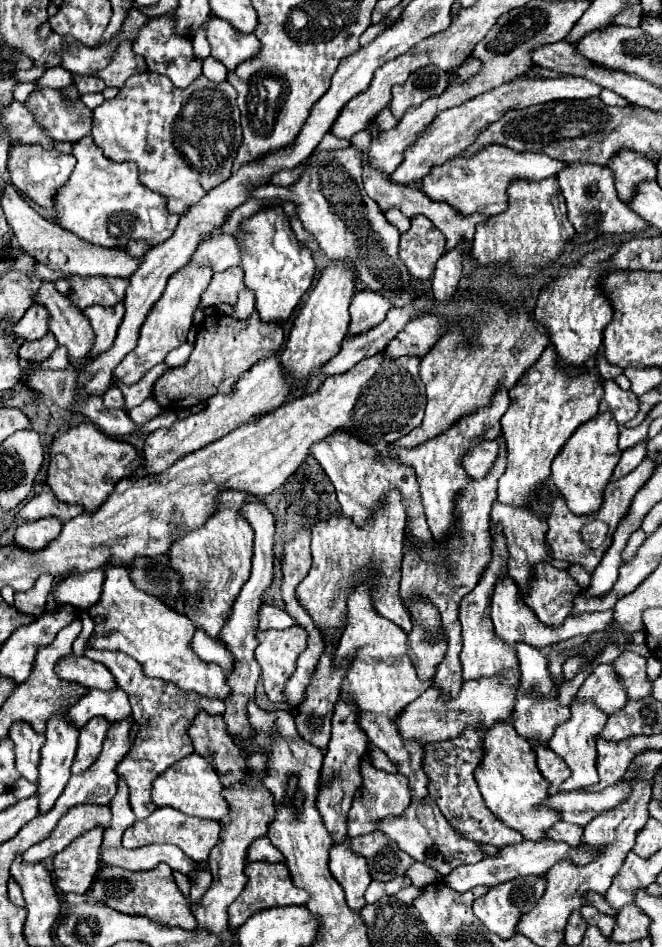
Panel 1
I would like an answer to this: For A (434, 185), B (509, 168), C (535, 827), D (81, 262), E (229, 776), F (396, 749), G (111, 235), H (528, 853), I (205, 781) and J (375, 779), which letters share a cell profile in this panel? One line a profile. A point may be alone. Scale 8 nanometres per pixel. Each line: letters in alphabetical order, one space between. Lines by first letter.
A B
C
D
E
F
G
H
I
J

